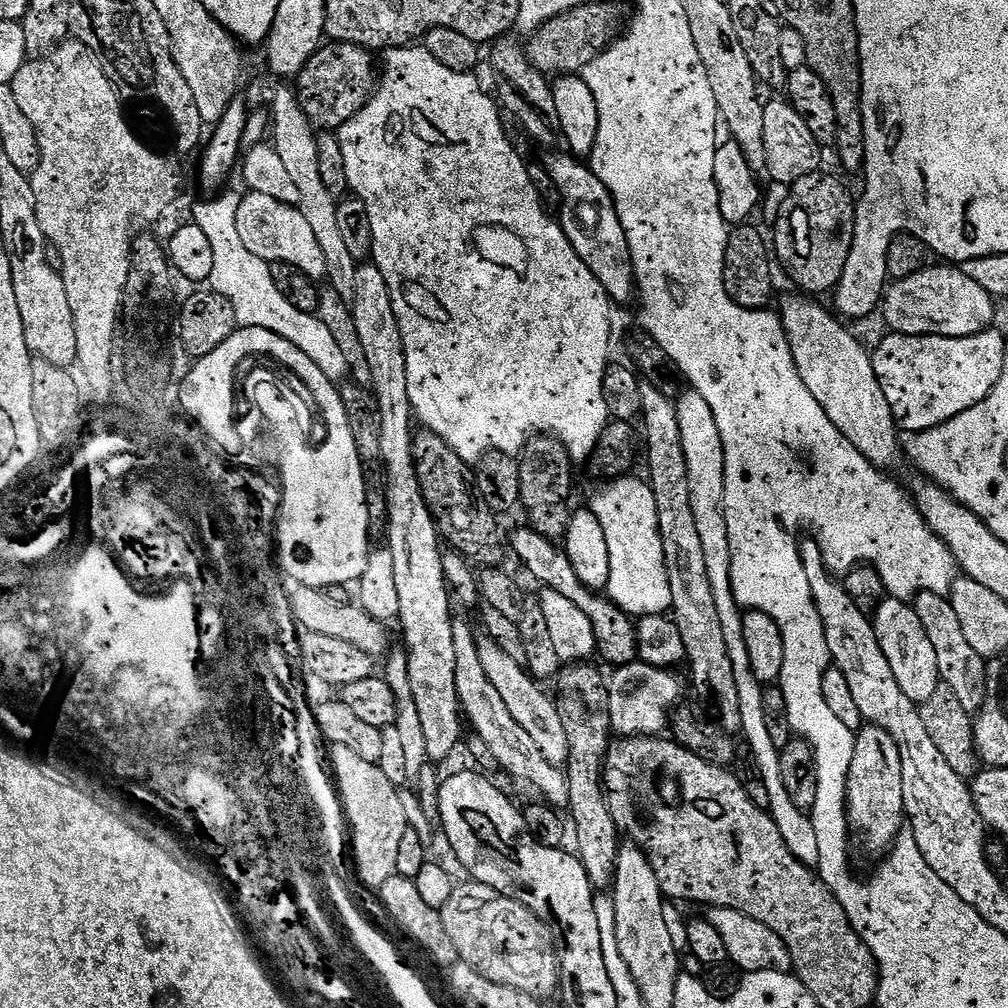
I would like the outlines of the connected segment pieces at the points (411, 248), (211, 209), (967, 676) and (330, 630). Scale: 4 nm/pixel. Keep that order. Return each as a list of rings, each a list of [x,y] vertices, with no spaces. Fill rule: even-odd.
[[[405,46],[403,48],[390,48],[383,53],[384,64],[382,60],[382,75],[379,77],[378,83],[368,100],[368,105],[359,112],[354,114],[354,118],[350,118],[338,130],[338,139],[342,146],[342,159],[346,162],[346,178],[351,195],[355,199],[361,200],[366,206],[366,214],[370,218],[370,230],[372,231],[372,254],[371,259],[378,266],[378,270],[382,270],[382,278],[386,278],[386,286],[390,290],[390,302],[394,306],[394,318],[398,322],[398,330],[402,336],[402,346],[406,356],[406,390],[410,398],[410,406],[412,407],[412,415],[417,421],[420,420],[425,429],[433,432],[442,438],[442,442],[446,442],[454,450],[454,454],[458,454],[458,458],[462,458],[466,462],[475,462],[479,460],[484,452],[506,452],[511,453],[512,447],[523,445],[533,434],[547,434],[555,436],[564,444],[569,457],[573,461],[580,460],[584,456],[584,448],[587,450],[595,449],[598,442],[598,434],[602,434],[602,430],[609,422],[609,414],[606,408],[606,401],[603,397],[603,378],[604,372],[610,365],[608,359],[608,343],[612,340],[612,324],[608,321],[608,315],[614,311],[614,305],[609,300],[606,290],[602,290],[602,282],[598,282],[598,278],[594,278],[594,274],[590,274],[590,270],[586,266],[586,262],[582,262],[582,258],[578,258],[578,254],[574,254],[574,246],[570,246],[570,242],[566,238],[564,231],[560,229],[559,223],[555,219],[552,220],[544,213],[544,208],[540,205],[540,196],[536,193],[536,184],[532,181],[532,176],[528,173],[528,168],[524,165],[522,157],[516,153],[516,148],[512,145],[512,140],[508,137],[508,132],[504,129],[504,124],[500,121],[502,117],[501,109],[498,107],[497,101],[492,100],[484,93],[484,88],[475,80],[472,72],[455,72],[446,66],[442,66],[442,62],[438,62],[438,58],[434,58],[434,54],[430,54],[423,46]]]
[[[223,192],[216,194],[221,196],[216,196],[213,200],[204,200],[201,204],[194,205],[191,216],[202,234],[206,234],[210,251],[214,254],[211,291],[222,294],[222,298],[230,302],[239,327],[258,326],[262,330],[270,330],[278,334],[278,338],[286,338],[286,342],[298,346],[298,350],[302,350],[302,354],[306,354],[306,358],[310,358],[310,362],[314,362],[318,370],[326,374],[326,378],[334,382],[344,379],[347,381],[350,373],[346,358],[334,337],[330,335],[330,330],[327,326],[322,326],[313,313],[298,310],[290,302],[286,302],[286,298],[282,298],[282,290],[274,286],[270,264],[250,254],[238,235],[236,212],[241,197],[232,192]]]
[[[919,592],[914,607],[918,622],[922,622],[922,630],[926,630],[926,638],[930,638],[930,646],[934,646],[943,687],[954,690],[955,697],[962,702],[964,709],[970,714],[975,713],[982,703],[982,693],[986,688],[985,657],[974,654],[970,642],[966,642],[966,634],[962,634],[962,626],[958,623],[958,614],[954,614],[954,606],[947,595]]]
[[[288,580],[286,584],[288,601],[292,607],[292,619],[303,631],[314,634],[327,634],[330,638],[339,638],[341,642],[350,642],[354,650],[362,650],[367,656],[380,658],[389,651],[388,628],[383,620],[376,620],[369,612],[364,611],[359,603],[348,605],[334,602],[324,593],[323,588],[311,588],[299,584],[297,580]]]

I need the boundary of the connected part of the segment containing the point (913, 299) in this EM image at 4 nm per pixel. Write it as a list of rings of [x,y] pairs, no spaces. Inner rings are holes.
[[[948,264],[931,265],[911,275],[893,281],[883,293],[880,304],[880,314],[889,327],[888,330],[896,333],[904,333],[907,336],[940,336],[940,337],[969,337],[970,334],[987,331],[994,318],[995,299],[978,285],[966,277],[963,269]]]

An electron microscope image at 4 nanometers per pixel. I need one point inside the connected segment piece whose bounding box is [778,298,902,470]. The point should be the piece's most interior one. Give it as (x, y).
(837, 369)

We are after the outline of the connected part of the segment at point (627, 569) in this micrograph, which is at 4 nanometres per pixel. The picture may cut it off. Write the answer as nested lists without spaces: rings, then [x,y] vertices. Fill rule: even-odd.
[[[629,474],[613,479],[590,504],[594,518],[598,518],[598,526],[602,526],[602,534],[606,534],[606,550],[610,552],[610,566],[607,599],[627,616],[639,618],[642,616],[663,616],[671,613],[670,578],[666,578],[666,562],[662,554],[662,538],[658,530],[658,510],[654,506],[652,488],[643,479],[635,480],[635,475]]]

